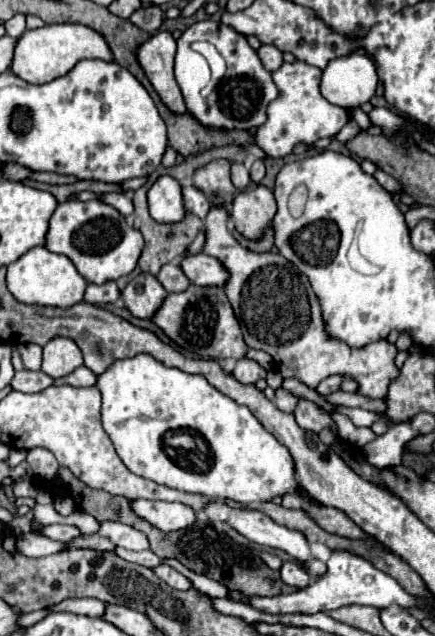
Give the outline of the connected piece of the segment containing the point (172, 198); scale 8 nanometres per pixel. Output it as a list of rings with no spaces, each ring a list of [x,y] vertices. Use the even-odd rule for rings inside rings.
[[[160,176],[148,188],[148,208],[150,216],[158,222],[178,222],[184,218],[186,210],[182,204],[180,184],[172,176]]]

